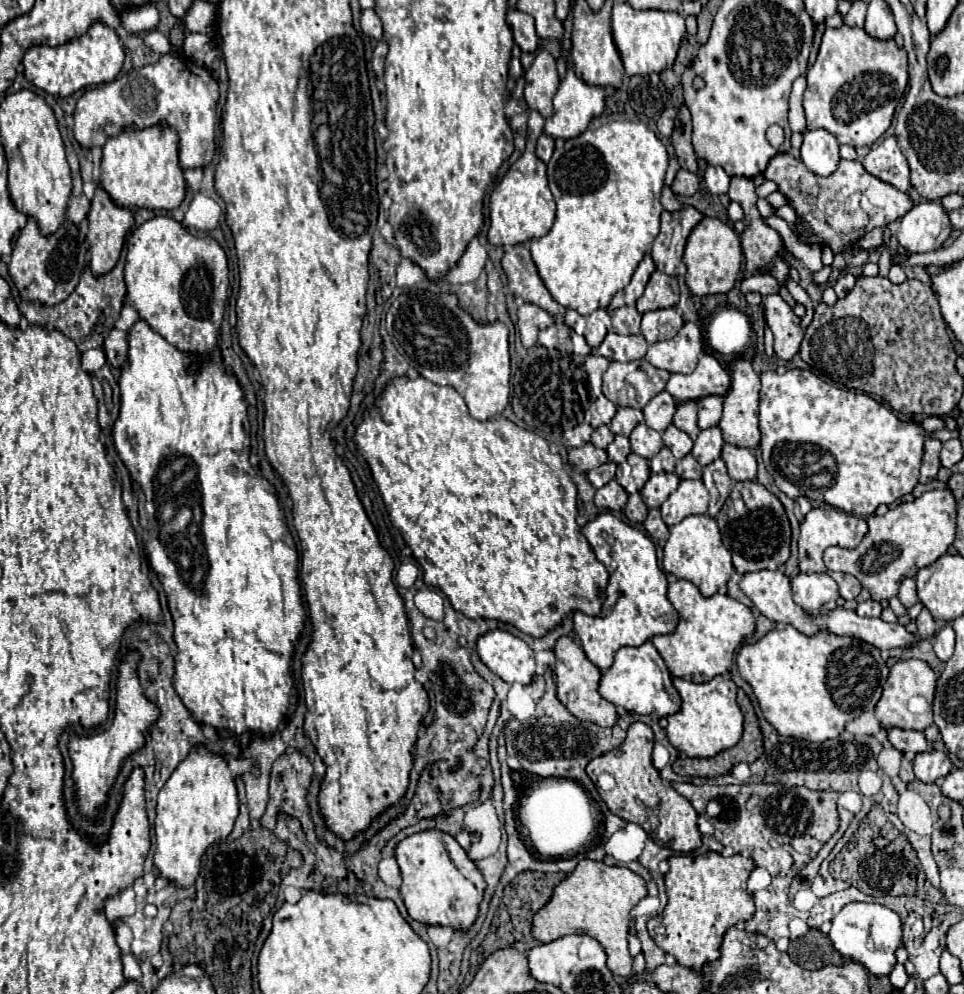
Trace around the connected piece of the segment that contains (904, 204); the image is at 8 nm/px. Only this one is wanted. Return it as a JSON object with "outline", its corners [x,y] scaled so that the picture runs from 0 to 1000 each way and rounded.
{"outline":[[[806,155],[800,159],[791,177],[808,187],[816,205],[823,207],[829,219],[833,219],[833,225],[825,225],[829,243],[839,247],[858,245],[864,256],[885,252],[895,233],[908,227],[920,227],[947,207],[941,195],[924,189],[924,185],[908,181],[908,177],[899,177],[899,171],[889,161],[872,161],[872,169],[866,175],[852,179],[841,175],[829,159],[823,159],[821,155]]]}

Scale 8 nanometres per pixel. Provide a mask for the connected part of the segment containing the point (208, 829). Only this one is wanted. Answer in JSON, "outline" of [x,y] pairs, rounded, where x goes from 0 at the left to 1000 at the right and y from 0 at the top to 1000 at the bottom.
{"outline":[[[211,751],[200,753],[163,801],[163,855],[159,867],[165,881],[173,883],[184,893],[200,891],[206,883],[211,857],[215,857],[219,849],[229,847],[240,839],[246,819],[246,795],[233,763],[215,757]]]}

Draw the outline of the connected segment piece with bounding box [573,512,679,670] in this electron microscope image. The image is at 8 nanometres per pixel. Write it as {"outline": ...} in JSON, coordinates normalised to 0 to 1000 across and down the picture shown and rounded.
{"outline":[[[634,515],[621,517],[617,523],[605,529],[605,537],[619,557],[619,563],[626,565],[632,573],[632,588],[628,592],[628,608],[623,620],[615,622],[605,616],[596,616],[594,630],[609,662],[619,672],[630,674],[634,670],[634,664],[638,664],[638,656],[642,652],[663,650],[677,640],[700,636],[704,618],[692,604],[694,586],[690,575],[682,567],[679,549],[673,539],[644,525]]]}

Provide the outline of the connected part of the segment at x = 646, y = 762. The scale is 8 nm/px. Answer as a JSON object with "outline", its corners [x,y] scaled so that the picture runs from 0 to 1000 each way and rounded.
{"outline":[[[659,726],[652,730],[648,748],[621,763],[615,763],[609,769],[609,779],[615,787],[619,787],[619,783],[626,777],[638,783],[638,793],[634,797],[623,797],[623,803],[638,821],[659,829],[661,823],[669,823],[667,833],[684,851],[692,851],[702,859],[715,859],[727,851],[727,837],[723,833],[725,819],[721,817],[715,805],[711,805],[704,797],[698,795],[694,787],[690,787],[684,781],[684,775],[677,771],[675,763],[677,748],[679,748],[677,734],[667,726]]]}

